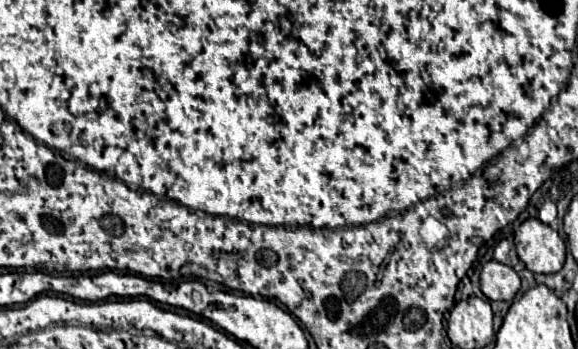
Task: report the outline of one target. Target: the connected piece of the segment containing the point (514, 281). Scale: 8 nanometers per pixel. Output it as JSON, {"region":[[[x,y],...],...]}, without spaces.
{"region":[[[489,260],[481,270],[481,292],[489,300],[513,300],[521,288],[521,280],[511,266]]]}

